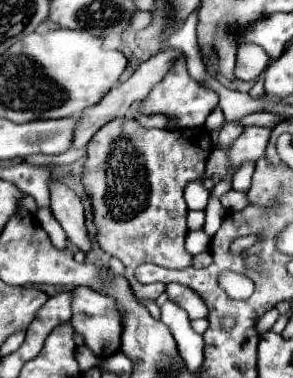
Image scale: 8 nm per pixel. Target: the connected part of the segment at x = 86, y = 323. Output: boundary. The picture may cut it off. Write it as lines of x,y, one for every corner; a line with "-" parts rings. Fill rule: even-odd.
85,286
73,288
73,312
75,312
75,320
71,320
73,328
77,334
83,336
85,346
99,358
107,358
111,354
115,354
121,346
121,324
119,324
119,312
117,306
113,302
113,298
99,294
95,290
89,290

